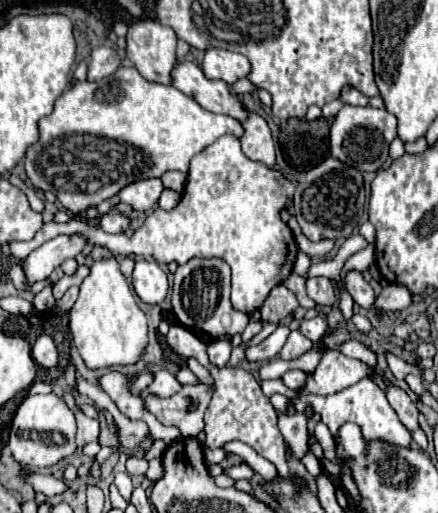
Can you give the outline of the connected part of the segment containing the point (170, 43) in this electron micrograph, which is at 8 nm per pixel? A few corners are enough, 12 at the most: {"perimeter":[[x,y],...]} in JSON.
{"perimeter":[[154,20],[128,28],[126,56],[146,80],[172,84],[176,34]]}

